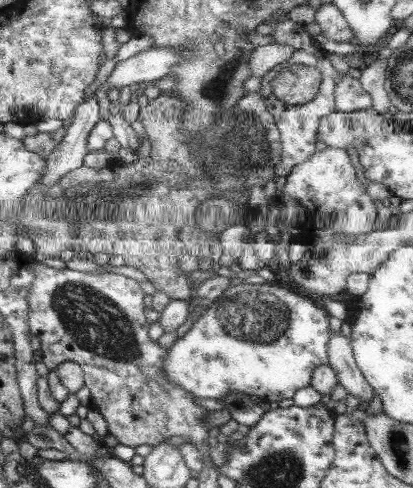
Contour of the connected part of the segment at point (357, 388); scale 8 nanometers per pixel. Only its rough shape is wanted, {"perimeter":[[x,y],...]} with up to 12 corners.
{"perimeter":[[331,332],[327,365],[361,407],[374,390],[355,364],[349,340]]}

